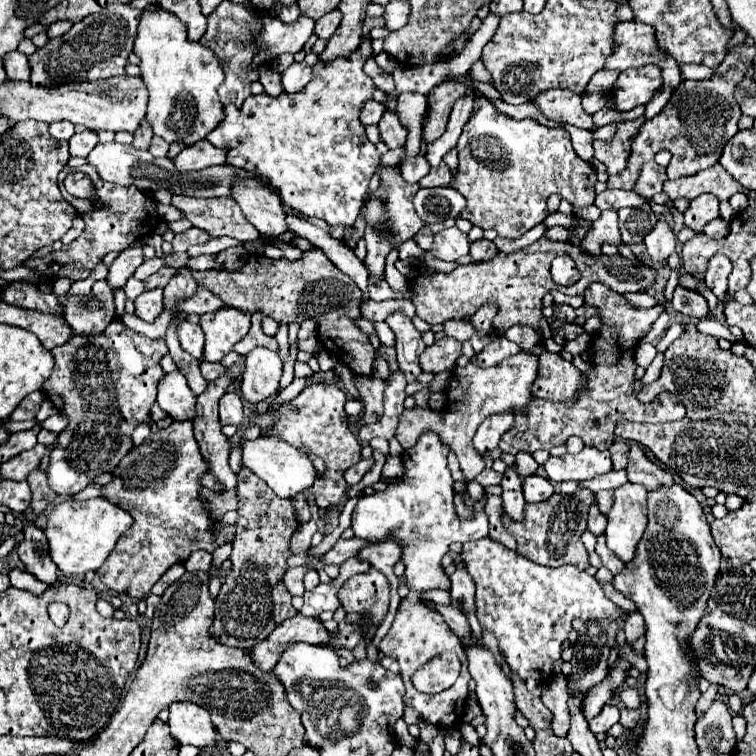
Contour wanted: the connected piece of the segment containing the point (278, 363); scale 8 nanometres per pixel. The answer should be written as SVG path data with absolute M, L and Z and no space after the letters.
M256 346L246 354L246 370L242 374L242 396L248 402L260 402L274 394L280 386L282 360L274 350Z

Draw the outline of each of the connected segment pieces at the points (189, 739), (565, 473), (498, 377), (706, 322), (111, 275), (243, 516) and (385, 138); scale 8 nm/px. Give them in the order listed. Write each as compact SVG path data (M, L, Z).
M174 702L170 706L168 726L178 744L194 744L200 750L214 750L218 730L210 714L192 702Z
M584 446L578 454L564 454L558 458L550 458L544 464L546 476L552 482L576 480L584 482L598 474L606 474L612 470L612 460L608 450L596 450L594 446Z
M518 352L492 368L474 368L472 364L468 364L466 368L458 368L452 374L452 380L446 390L448 406L446 406L444 420L434 412L426 412L424 416L406 416L406 412L404 412L404 416L400 418L398 430L396 430L396 438L402 444L402 448L408 450L418 442L420 434L436 432L440 436L440 440L458 456L460 470L462 470L464 478L470 482L486 466L482 454L476 452L472 443L472 436L474 436L478 424L486 416L492 416L492 414L524 410L528 406L528 402L534 398L532 382L536 380L536 372L538 372L538 356L530 354L530 352Z
M702 318L696 324L698 324L698 330L702 330L702 332L706 332L708 335L726 338L732 343L741 341L731 334L727 326L722 325L720 322L714 322L710 318Z
M142 246L136 248L126 248L118 254L118 258L112 262L110 272L106 276L108 284L112 288L124 288L126 280L134 274L134 270L144 262L144 254L142 254Z
M248 468L238 472L238 520L234 534L234 550L230 556L232 570L226 576L220 594L216 596L216 616L210 626L210 634L224 646L252 648L264 640L280 622L296 616L298 612L290 604L290 594L282 584L282 576L288 570L286 560L290 556L290 536L298 528L292 500L282 500L272 494L272 488L264 484Z
M386 110L386 114L382 116L382 130L380 130L380 140L390 148L402 148L404 142L406 142L406 128L400 124L396 112L390 112Z

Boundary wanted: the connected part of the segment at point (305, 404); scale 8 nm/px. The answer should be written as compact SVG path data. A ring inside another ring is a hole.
M310 384L306 386L296 398L280 404L278 408L270 408L264 414L252 412L250 422L258 424L264 434L278 436L280 440L296 446L304 454L320 456L326 464L326 472L316 472L316 482L302 492L304 498L314 494L318 508L330 508L338 506L342 498L346 496L348 484L344 482L344 472L362 460L362 446L356 438L356 434L350 430L348 414L344 412L348 396L342 392L336 384Z

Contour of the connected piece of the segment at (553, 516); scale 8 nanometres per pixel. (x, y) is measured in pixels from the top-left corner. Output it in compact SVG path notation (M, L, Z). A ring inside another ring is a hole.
M578 488L574 494L554 494L552 498L544 502L530 504L526 502L524 506L524 520L516 522L502 512L502 524L504 528L516 538L518 542L518 552L526 556L528 560L544 566L564 566L564 564L574 564L580 570L586 570L590 566L588 562L588 552L584 544L580 542L580 536L586 530L586 520L588 520L588 508L596 504L594 494L588 488ZM560 546L564 546L564 552L560 554Z

